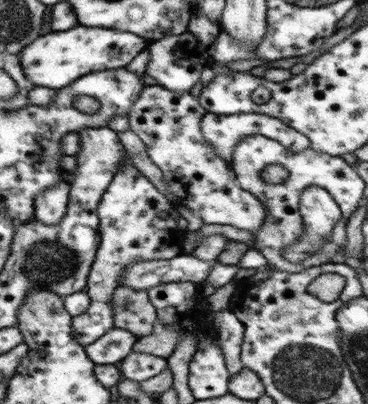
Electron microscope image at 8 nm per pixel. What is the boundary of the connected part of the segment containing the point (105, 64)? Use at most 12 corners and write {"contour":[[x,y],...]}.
{"contour":[[77,26],[19,52],[34,86],[61,89],[126,67],[148,45],[129,31]]}

